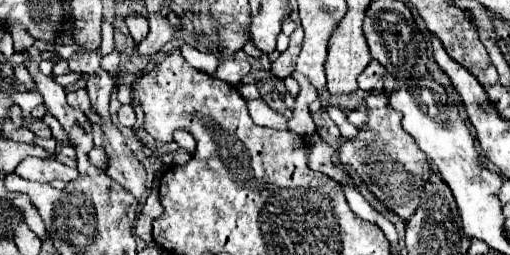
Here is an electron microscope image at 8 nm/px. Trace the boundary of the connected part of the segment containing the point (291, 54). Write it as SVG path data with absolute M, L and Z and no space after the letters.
M297 26L297 30L291 34L289 48L285 52L281 52L281 56L271 64L271 70L277 78L287 78L295 70L295 60L301 50L301 40L303 40L303 28Z

